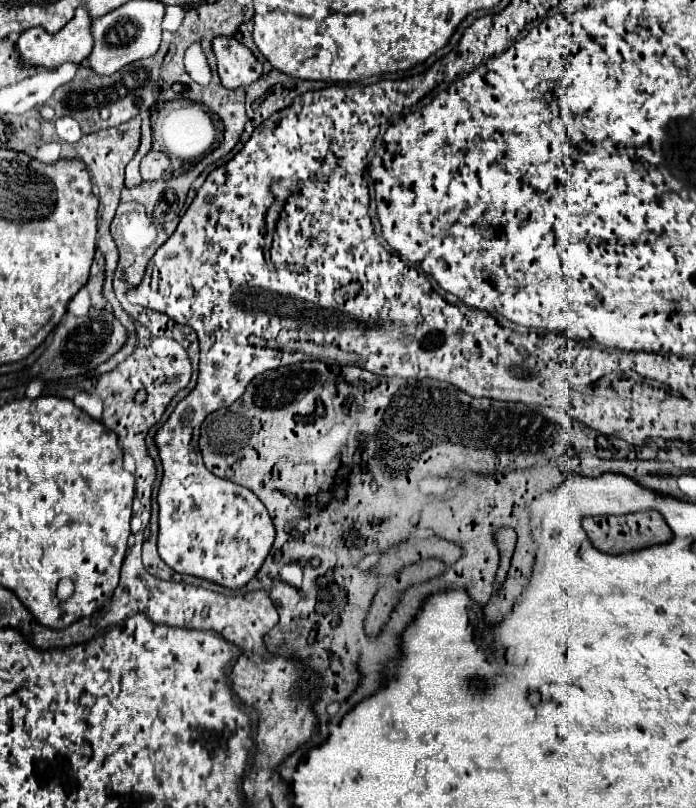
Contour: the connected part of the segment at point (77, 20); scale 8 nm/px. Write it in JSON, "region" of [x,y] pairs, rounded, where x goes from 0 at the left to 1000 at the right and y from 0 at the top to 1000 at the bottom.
{"region":[[[114,10],[108,15],[108,22],[93,35],[88,35],[79,42],[70,42],[68,37],[62,37],[56,32],[30,40],[30,45],[24,50],[24,59],[27,59],[30,74],[33,77],[45,77],[47,82],[65,82],[65,84],[82,84],[82,82],[88,82],[93,77],[119,77],[119,74],[125,74],[131,62],[134,62],[131,27],[134,25],[131,25],[128,15],[122,10]]]}

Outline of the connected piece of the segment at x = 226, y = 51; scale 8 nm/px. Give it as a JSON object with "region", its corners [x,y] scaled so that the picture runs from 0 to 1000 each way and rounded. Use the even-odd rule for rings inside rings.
{"region":[[[312,45],[306,50],[306,62],[312,69],[312,89],[323,109],[355,109],[372,99],[378,89],[375,77],[341,47]]]}

